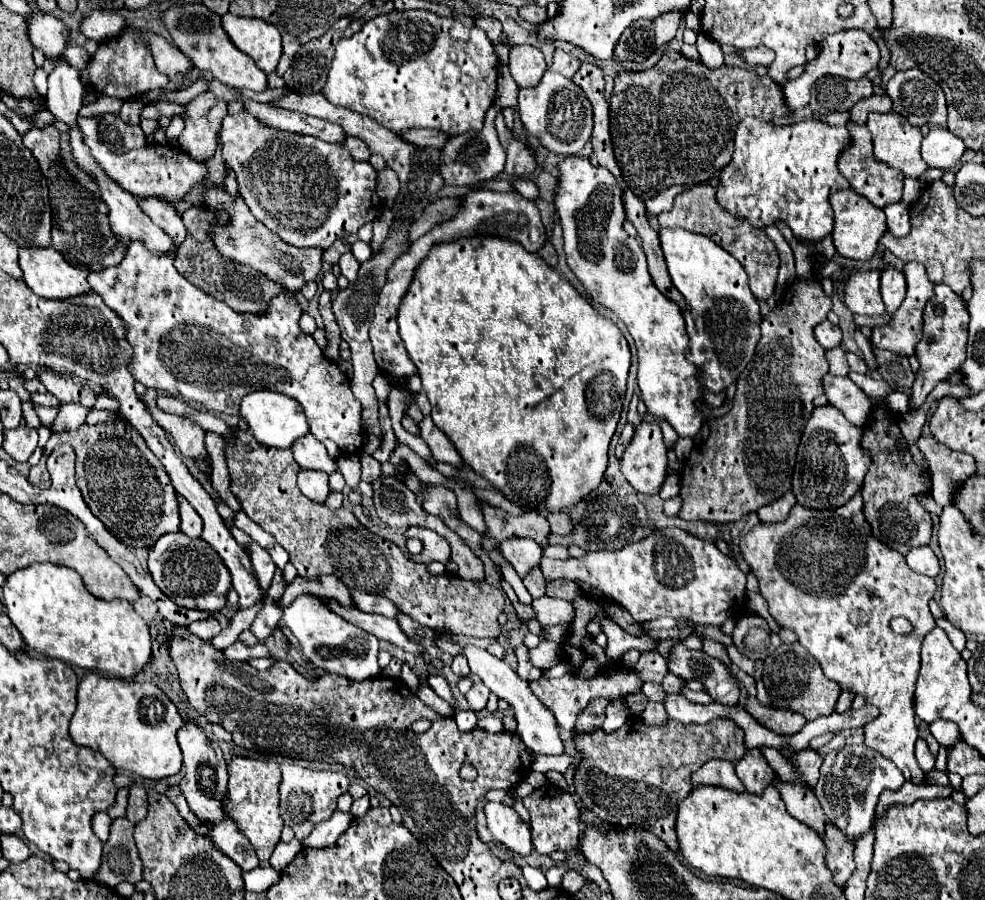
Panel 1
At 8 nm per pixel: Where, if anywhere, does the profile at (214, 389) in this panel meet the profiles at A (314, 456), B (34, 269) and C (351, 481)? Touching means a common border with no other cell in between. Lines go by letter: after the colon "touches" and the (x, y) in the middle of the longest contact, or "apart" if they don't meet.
A: touches (315, 437)
B: touches (88, 282)
C: touches (349, 454)

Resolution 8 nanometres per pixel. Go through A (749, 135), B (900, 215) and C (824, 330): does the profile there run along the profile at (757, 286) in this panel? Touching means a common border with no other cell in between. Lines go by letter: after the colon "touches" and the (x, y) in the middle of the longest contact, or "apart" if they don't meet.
A: touches (733, 214)
B: apart
C: apart

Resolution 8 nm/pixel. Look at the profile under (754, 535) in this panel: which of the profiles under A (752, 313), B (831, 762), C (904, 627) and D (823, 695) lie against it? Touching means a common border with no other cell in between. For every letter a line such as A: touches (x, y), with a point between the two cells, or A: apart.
A: apart
B: touches (887, 757)
C: touches (907, 619)
D: touches (820, 665)

